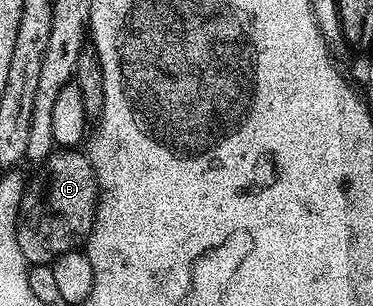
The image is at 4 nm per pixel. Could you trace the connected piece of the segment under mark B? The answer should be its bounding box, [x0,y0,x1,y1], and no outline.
[17,147,97,265]

